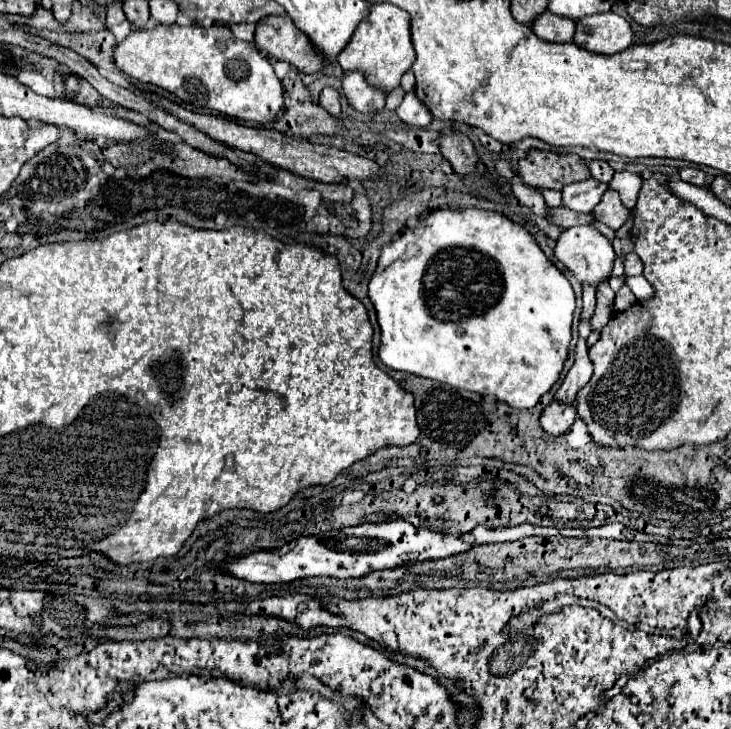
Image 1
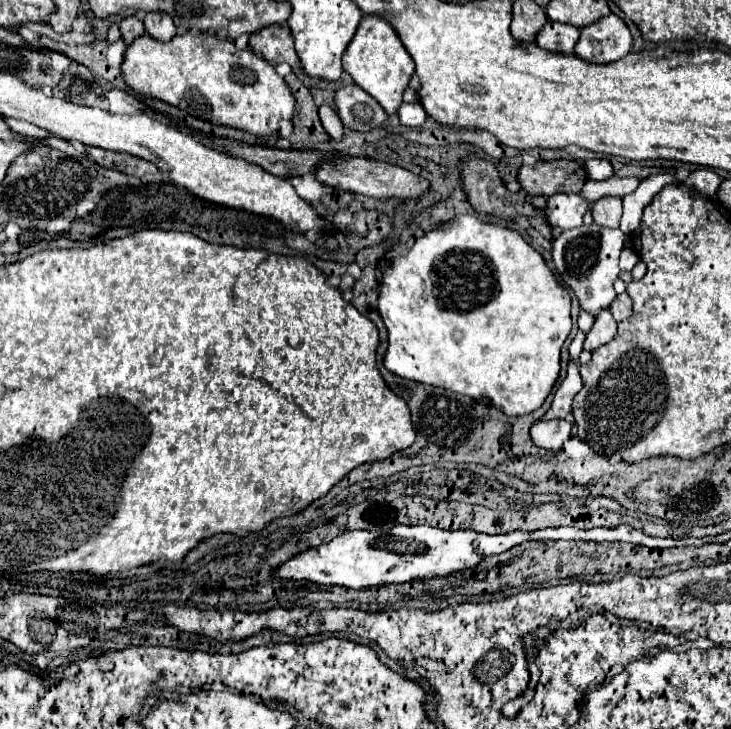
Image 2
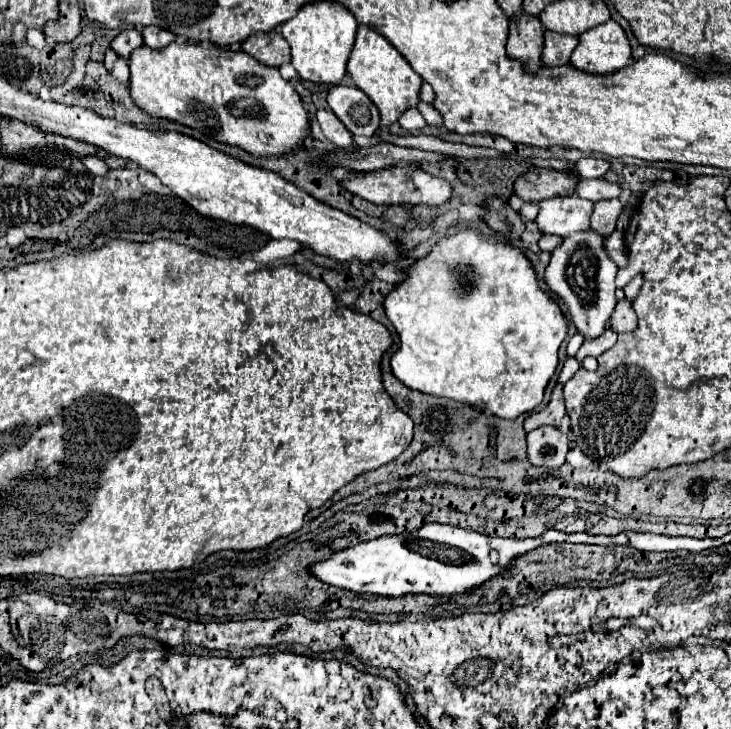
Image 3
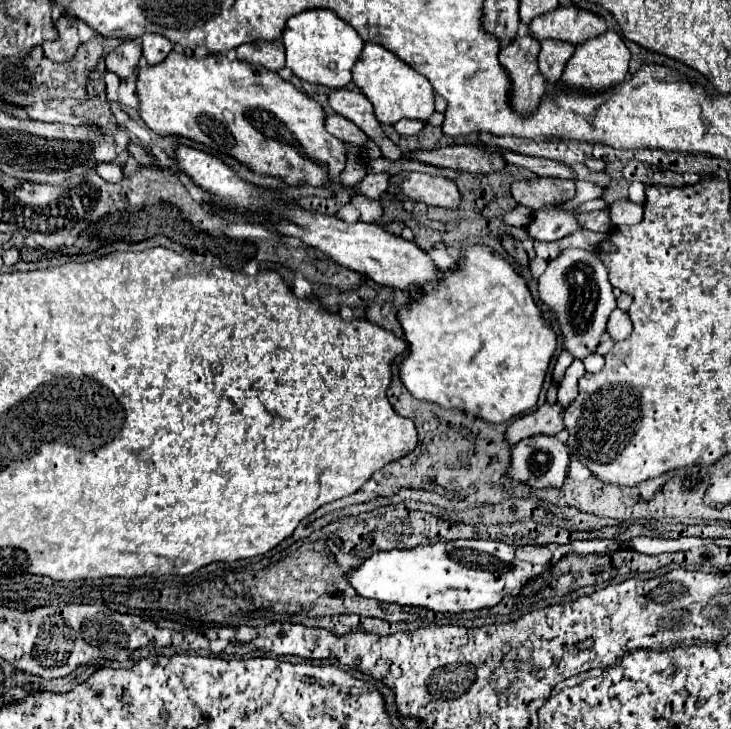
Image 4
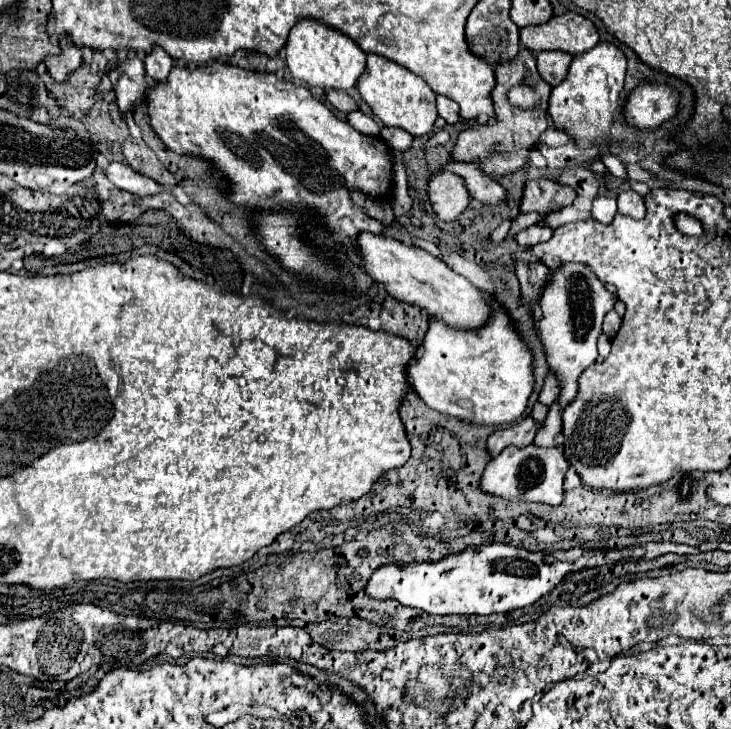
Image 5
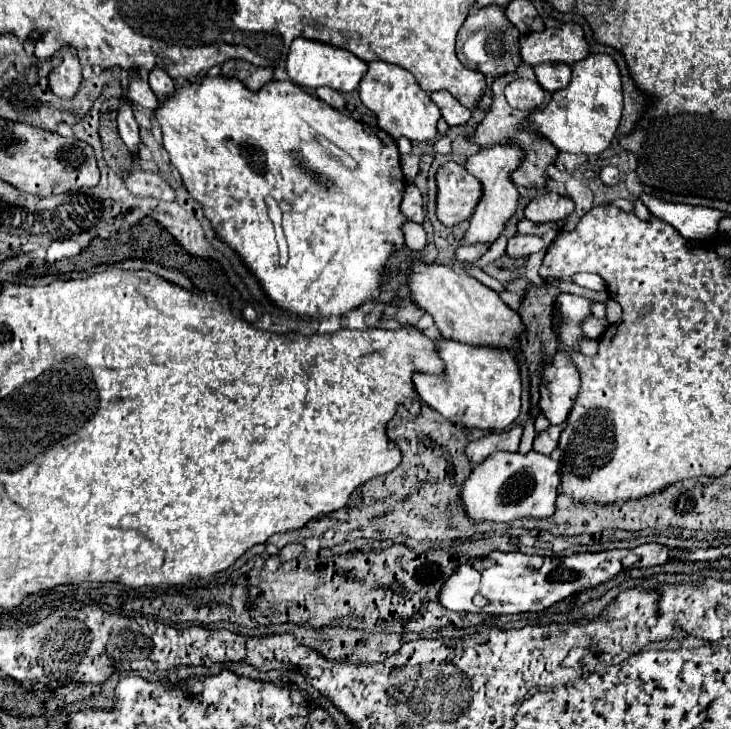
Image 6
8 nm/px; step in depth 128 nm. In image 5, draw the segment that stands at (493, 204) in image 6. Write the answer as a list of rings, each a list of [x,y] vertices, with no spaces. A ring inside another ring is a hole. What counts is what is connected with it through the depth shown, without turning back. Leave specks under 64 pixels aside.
[[[452,160],[452,162],[446,162],[440,170],[458,174],[464,180],[470,196],[484,202],[484,204],[498,204],[506,196],[506,190],[502,186],[498,186],[492,176],[486,176],[478,168],[478,164],[472,164],[472,162],[466,164],[466,162],[454,162]]]

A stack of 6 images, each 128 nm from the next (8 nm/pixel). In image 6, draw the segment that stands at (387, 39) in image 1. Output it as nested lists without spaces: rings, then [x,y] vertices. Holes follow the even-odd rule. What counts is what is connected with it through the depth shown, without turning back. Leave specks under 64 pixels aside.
[[[376,60],[368,64],[368,72],[360,82],[360,100],[362,104],[376,114],[378,128],[388,132],[392,138],[406,136],[412,142],[426,142],[436,136],[436,122],[440,120],[440,108],[432,98],[416,84],[416,78],[394,64]]]

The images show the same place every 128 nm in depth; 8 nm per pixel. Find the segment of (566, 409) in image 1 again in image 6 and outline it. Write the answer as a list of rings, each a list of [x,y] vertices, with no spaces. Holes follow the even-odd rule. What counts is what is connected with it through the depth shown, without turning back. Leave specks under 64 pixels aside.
[[[536,450],[528,454],[520,452],[496,452],[478,464],[470,478],[462,486],[462,504],[470,518],[510,522],[526,516],[552,516],[556,510],[556,496],[560,488],[560,464],[550,456]]]

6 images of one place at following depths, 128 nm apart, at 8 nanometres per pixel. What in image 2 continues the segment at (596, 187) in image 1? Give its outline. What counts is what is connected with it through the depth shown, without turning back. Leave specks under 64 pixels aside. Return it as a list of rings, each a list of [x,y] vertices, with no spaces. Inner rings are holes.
[[[556,194],[548,198],[546,218],[554,228],[570,230],[582,226],[582,216],[588,208],[590,202],[582,194]]]

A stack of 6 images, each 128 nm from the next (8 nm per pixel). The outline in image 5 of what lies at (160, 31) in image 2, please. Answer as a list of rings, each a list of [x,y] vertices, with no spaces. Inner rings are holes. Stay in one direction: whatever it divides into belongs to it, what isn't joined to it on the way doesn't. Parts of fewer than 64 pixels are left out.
[[[152,48],[152,52],[146,54],[144,64],[146,64],[148,76],[152,76],[154,80],[164,80],[168,76],[174,60],[162,48]]]

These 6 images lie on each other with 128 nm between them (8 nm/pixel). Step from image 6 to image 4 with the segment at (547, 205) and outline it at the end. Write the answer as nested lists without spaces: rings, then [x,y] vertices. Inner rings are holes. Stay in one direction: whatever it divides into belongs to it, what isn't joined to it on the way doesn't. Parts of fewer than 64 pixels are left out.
[[[532,178],[512,184],[512,196],[518,204],[538,210],[546,204],[564,204],[574,198],[574,180]]]

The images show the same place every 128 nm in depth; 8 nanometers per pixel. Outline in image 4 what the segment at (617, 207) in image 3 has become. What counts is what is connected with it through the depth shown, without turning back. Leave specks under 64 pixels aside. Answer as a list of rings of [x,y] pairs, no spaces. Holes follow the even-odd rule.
[[[598,210],[598,212],[582,214],[580,222],[584,224],[584,228],[588,228],[592,232],[602,232],[602,234],[608,234],[614,228],[612,220],[610,220],[610,210]]]

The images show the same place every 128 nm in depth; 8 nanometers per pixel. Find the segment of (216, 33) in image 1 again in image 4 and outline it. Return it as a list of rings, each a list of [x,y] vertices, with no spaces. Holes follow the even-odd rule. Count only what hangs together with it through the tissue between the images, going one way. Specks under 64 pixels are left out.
[[[170,52],[164,64],[138,68],[136,96],[140,100],[138,112],[150,130],[156,134],[178,134],[206,144],[218,152],[238,158],[256,172],[276,174],[288,184],[332,184],[346,166],[346,146],[324,130],[322,106],[298,92],[290,82],[282,80],[278,72],[264,66],[228,60],[224,54],[208,54],[204,58],[188,56],[184,52]]]

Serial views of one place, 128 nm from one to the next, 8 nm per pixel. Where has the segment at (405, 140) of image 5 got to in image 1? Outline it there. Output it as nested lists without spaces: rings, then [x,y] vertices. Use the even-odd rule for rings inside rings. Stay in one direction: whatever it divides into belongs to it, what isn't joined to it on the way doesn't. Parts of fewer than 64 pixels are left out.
[[[406,92],[402,104],[396,108],[396,114],[402,122],[410,124],[410,126],[418,126],[424,128],[432,122],[432,114],[428,112],[428,108],[416,98],[414,92]]]

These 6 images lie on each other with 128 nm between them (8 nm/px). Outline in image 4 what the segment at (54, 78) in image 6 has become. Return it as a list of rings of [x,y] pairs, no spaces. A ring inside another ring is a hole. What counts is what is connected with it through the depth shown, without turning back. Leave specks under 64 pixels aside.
[[[62,14],[56,20],[56,32],[58,38],[52,42],[44,42],[44,54],[54,60],[54,62],[66,62],[74,56],[76,48],[80,46],[80,38],[78,38],[78,30],[76,30],[76,18]]]

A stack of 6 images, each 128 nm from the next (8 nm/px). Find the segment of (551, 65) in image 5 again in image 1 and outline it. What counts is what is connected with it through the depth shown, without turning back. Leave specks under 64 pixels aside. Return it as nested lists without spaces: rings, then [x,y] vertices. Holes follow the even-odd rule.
[[[548,10],[536,16],[536,20],[532,22],[534,34],[548,42],[570,42],[574,36],[574,28],[576,28],[574,20],[568,20],[566,16],[560,18]]]

